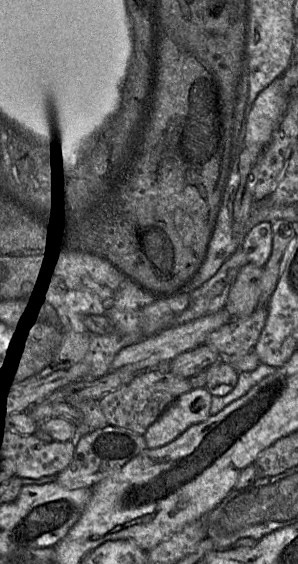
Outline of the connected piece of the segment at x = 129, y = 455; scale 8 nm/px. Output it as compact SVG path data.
M107 425L82 436L74 447L74 456L69 466L57 476L45 476L39 479L22 479L24 484L42 485L57 482L64 488L75 490L92 488L101 480L123 467L139 453L147 449L144 435Z

